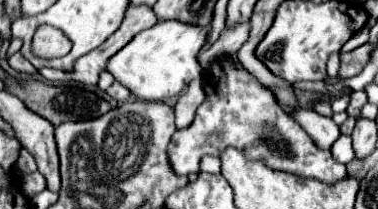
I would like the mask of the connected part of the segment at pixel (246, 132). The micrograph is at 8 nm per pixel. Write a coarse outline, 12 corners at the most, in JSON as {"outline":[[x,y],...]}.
{"outline":[[227,55],[203,71],[205,101],[173,133],[171,163],[235,147],[269,169],[335,183],[277,97]]}

